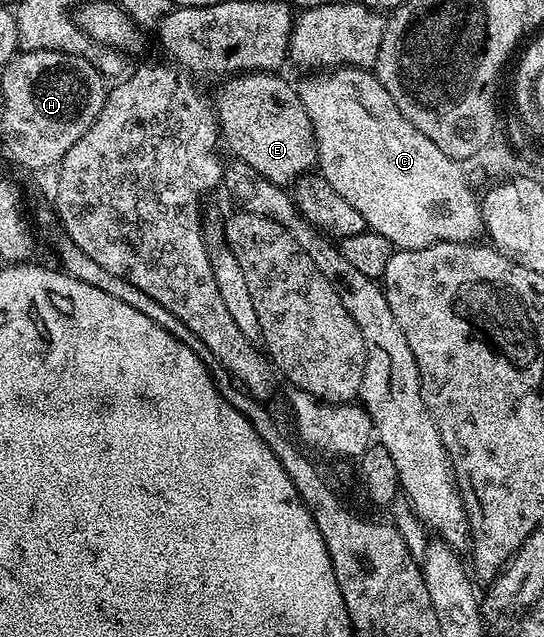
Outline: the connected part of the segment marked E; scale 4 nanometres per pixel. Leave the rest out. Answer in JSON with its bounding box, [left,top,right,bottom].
[215,72,317,188]

